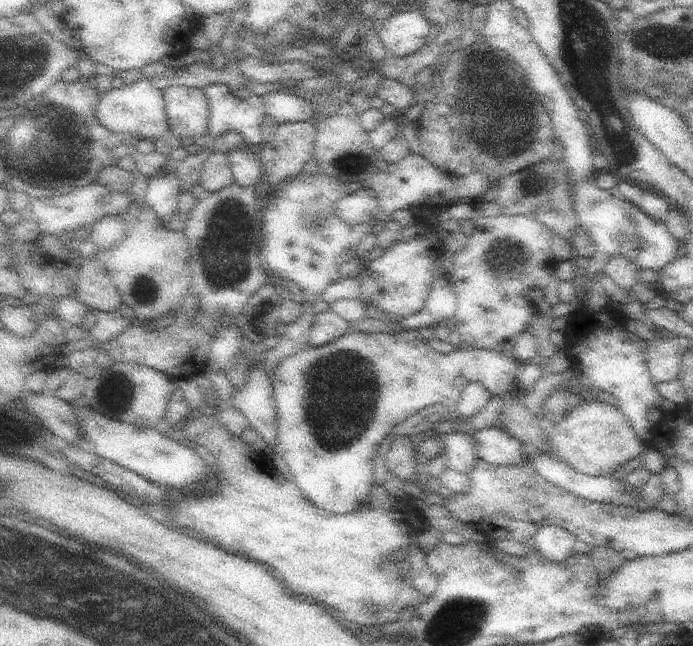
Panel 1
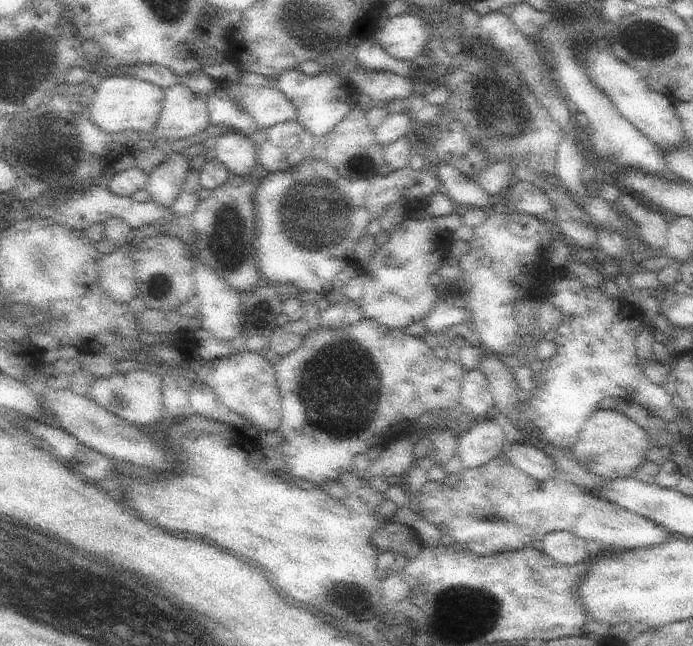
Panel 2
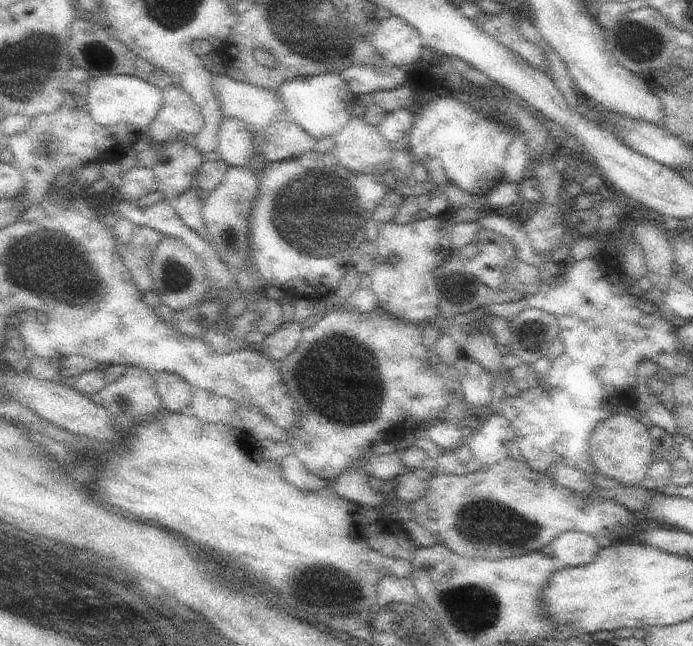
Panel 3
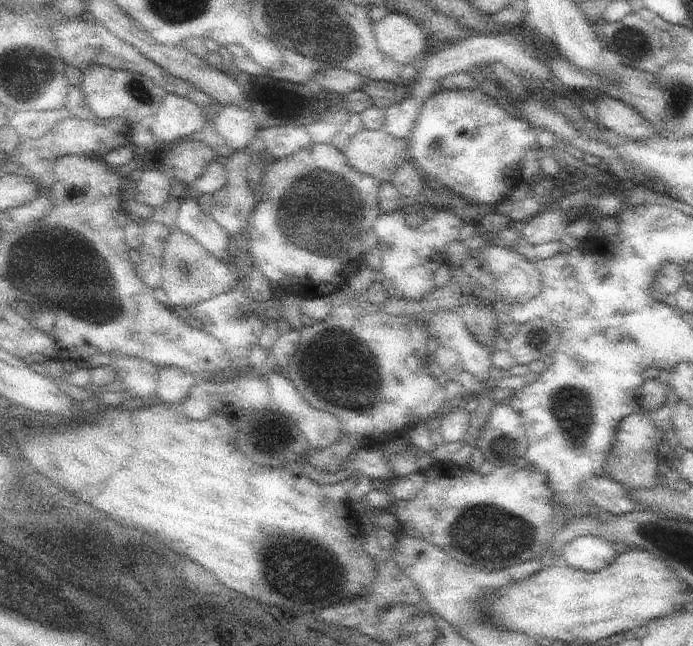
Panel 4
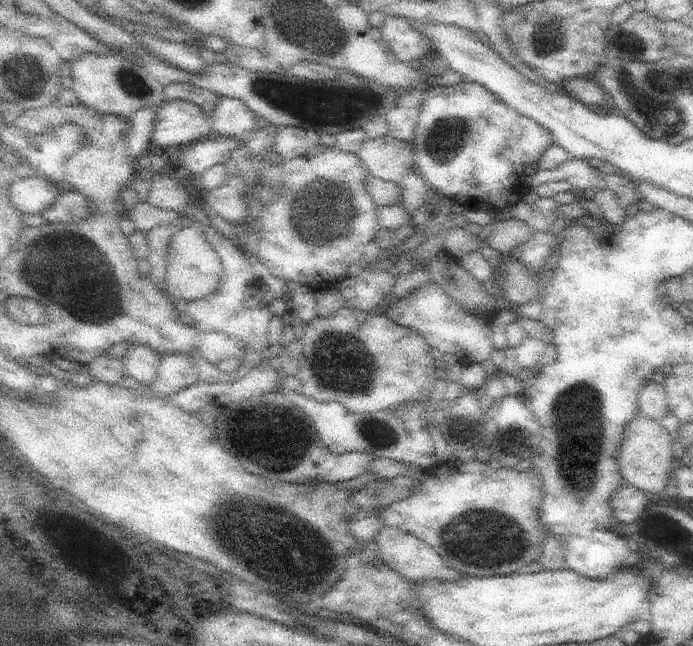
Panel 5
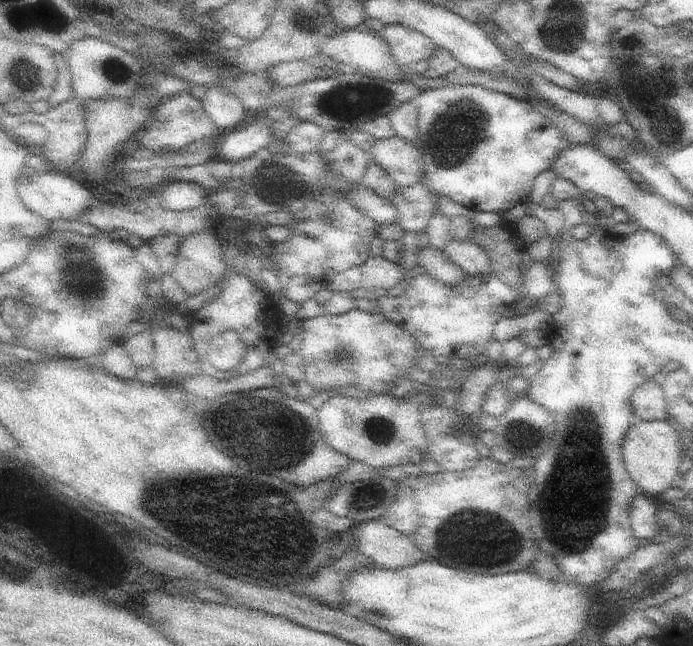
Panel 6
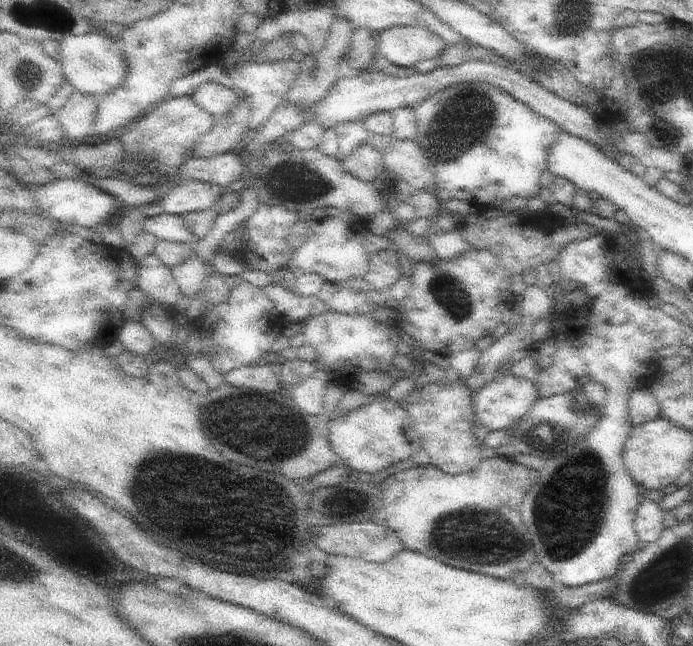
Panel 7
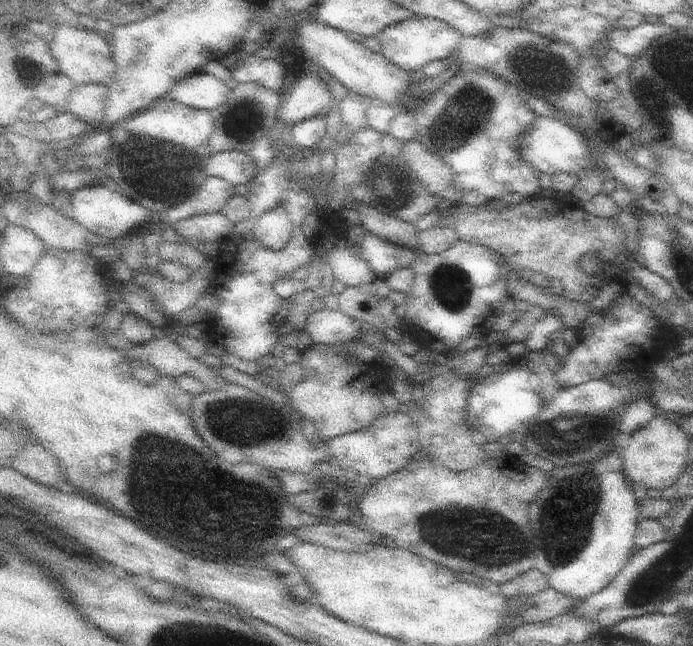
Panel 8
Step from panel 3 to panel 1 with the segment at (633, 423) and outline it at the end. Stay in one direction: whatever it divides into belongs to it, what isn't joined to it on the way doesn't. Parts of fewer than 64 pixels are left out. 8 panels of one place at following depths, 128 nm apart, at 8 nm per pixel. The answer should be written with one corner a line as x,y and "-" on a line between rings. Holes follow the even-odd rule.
598,399
582,401
561,421
548,428
548,440
554,455
577,472
594,477
610,477
618,467
638,457
645,448
636,429
626,419
623,408

